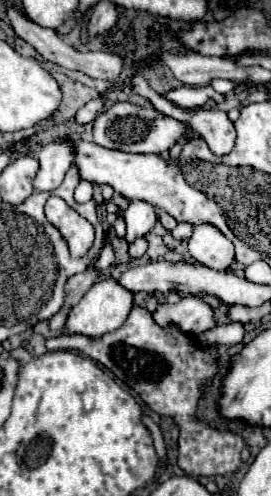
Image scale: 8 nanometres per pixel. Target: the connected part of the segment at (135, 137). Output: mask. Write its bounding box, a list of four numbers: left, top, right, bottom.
[93,103,191,155]

